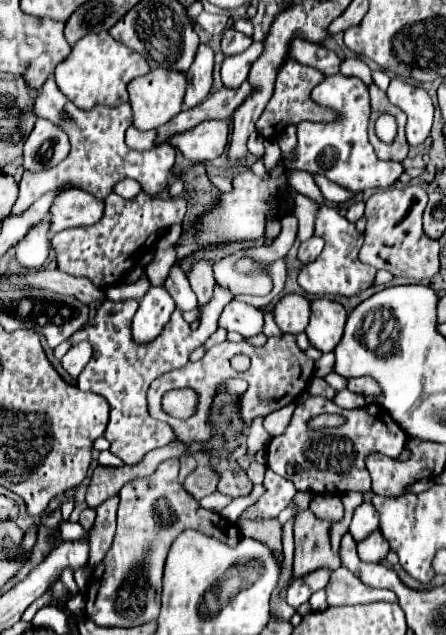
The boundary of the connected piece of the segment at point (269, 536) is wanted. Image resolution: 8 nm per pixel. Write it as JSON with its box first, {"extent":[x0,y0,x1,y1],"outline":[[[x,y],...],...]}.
{"extent":[237,519,283,571],"outline":[[[257,519],[257,521],[241,521],[237,523],[237,529],[241,531],[243,537],[255,539],[269,547],[279,559],[279,567],[283,571],[283,533],[281,533],[281,523],[277,519]]]}

